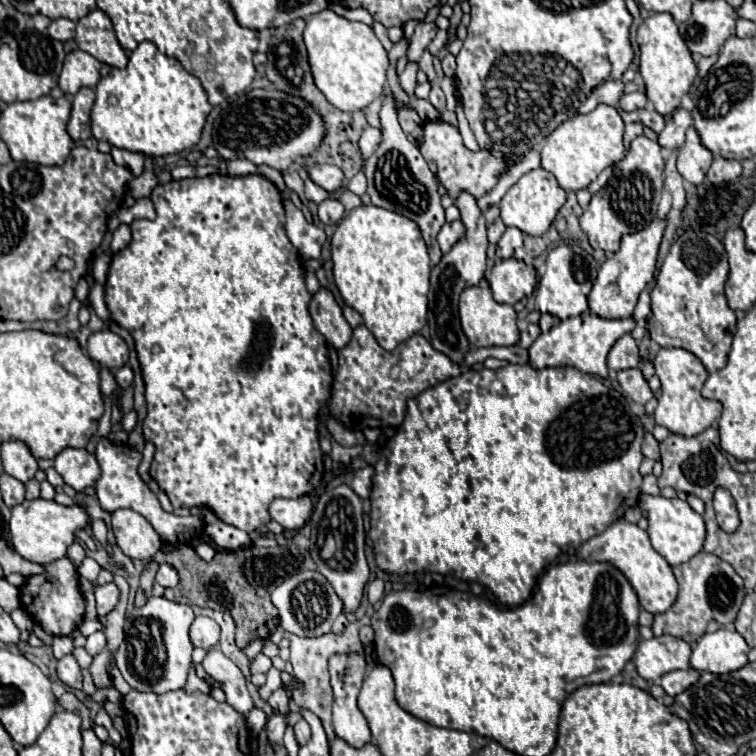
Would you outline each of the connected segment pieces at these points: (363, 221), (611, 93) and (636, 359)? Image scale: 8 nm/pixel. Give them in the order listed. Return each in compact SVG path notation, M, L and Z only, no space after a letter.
M370 206L354 208L346 218L340 220L332 242L332 262L334 262L334 280L336 286L348 306L352 306L364 320L366 328L374 334L378 344L386 350L394 350L400 342L418 334L426 324L428 312L428 290L430 290L430 258L426 242L422 240L422 232L414 220Z
M608 80L606 84L600 84L598 88L592 90L592 94L586 98L586 102L576 110L578 114L586 114L592 112L598 104L608 104L608 106L616 106L620 96L622 96L624 84L622 80Z
M624 334L610 350L608 354L608 368L610 370L628 370L628 368L638 368L640 364L640 354L634 338L630 334Z

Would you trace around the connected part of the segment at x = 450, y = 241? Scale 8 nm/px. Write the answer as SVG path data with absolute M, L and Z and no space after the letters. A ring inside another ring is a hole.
M456 220L456 222L452 222L452 224L446 222L446 224L442 226L440 234L438 234L438 244L440 244L442 252L446 254L464 234L466 234L466 228L464 228L462 220Z

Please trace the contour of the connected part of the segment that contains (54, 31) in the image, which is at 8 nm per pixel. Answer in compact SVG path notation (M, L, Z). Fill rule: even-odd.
M58 18L58 20L52 20L50 26L48 26L48 34L54 38L54 40L60 40L60 42L66 42L66 40L72 40L74 38L74 30L76 30L76 24L68 18Z

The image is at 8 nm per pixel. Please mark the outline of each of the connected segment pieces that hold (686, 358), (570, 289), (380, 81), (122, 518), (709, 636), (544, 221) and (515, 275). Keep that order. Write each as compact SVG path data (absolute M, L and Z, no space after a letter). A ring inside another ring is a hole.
M662 348L654 358L654 368L656 368L656 376L660 378L660 384L662 384L662 394L658 398L658 406L654 412L654 420L658 426L668 428L672 434L692 438L692 436L698 436L700 432L704 432L706 428L710 428L718 420L718 416L722 412L722 404L716 400L702 398L700 390L702 390L702 384L706 382L708 374L694 354L690 354L682 348Z
M566 244L550 250L550 254L546 258L546 274L540 278L535 292L535 309L541 314L548 313L558 316L560 320L566 320L572 316L580 316L588 310L586 294L582 292L582 286L574 278L574 272L572 272L572 258L574 258L574 252Z
M322 10L306 20L304 44L314 84L334 108L342 112L356 112L382 96L386 86L388 54L366 24L350 22L332 10Z
M128 508L112 512L112 532L116 536L118 548L130 558L152 560L162 546L160 536L154 532L148 520Z
M736 630L706 632L694 646L690 666L698 672L728 674L748 664L748 644Z
M536 168L536 170L530 170L528 174L524 174L506 192L506 196L502 198L498 208L500 208L500 218L506 226L514 226L528 236L542 236L550 228L554 216L558 214L558 210L562 208L564 202L566 202L566 192L556 184L556 178L550 172L546 172L544 168Z
M516 258L498 260L490 272L490 288L494 300L500 304L516 304L526 296L524 290L524 268Z

